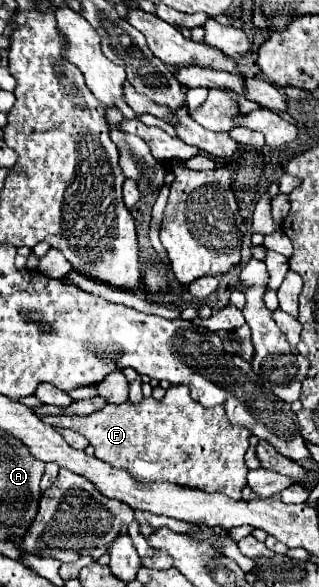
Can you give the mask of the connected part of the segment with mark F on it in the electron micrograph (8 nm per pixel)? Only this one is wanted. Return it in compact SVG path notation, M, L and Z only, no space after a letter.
M170 386L162 400L144 398L136 406L130 402L106 404L104 410L94 412L90 416L76 416L76 418L46 416L42 418L42 422L84 434L88 442L94 446L96 458L108 462L110 466L128 470L128 474L140 478L140 482L176 482L180 486L198 488L204 492L222 492L234 500L240 500L242 488L246 486L248 468L244 464L244 454L250 446L248 440L252 432L244 430L242 426L232 426L222 406L204 408L200 406L200 402L194 402L188 394L188 386Z

